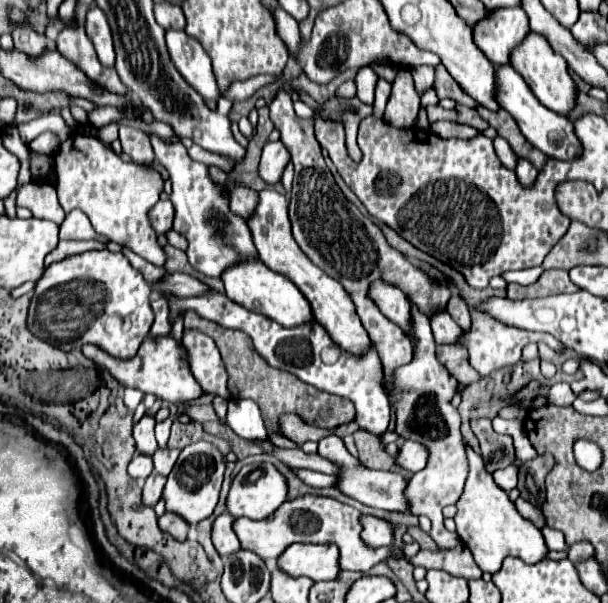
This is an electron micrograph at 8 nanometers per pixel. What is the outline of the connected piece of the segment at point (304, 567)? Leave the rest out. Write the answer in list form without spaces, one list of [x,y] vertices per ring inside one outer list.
[[[292,544],[278,558],[278,566],[290,576],[306,576],[314,582],[336,580],[340,574],[338,550],[332,544]]]

